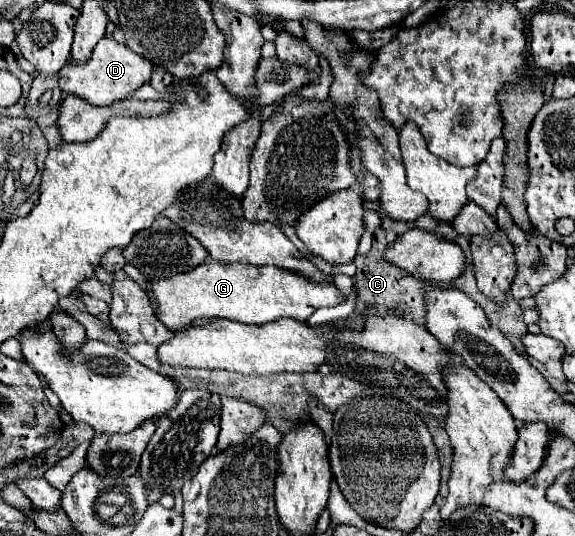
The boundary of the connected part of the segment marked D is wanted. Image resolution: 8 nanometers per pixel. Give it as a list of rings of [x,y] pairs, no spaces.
[[[102,37],[94,47],[88,61],[68,61],[58,71],[58,85],[64,93],[86,99],[92,105],[112,105],[112,101],[126,99],[132,91],[150,81],[152,63],[138,53],[132,53],[126,45],[116,43],[112,37]]]

